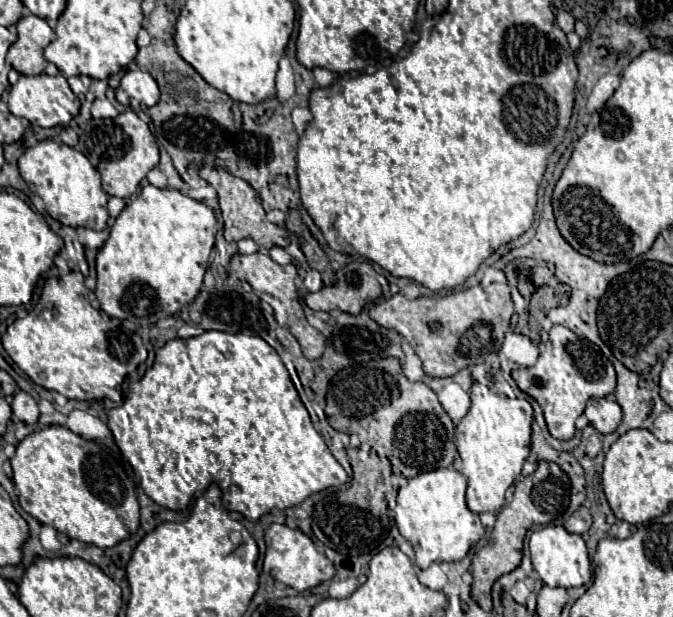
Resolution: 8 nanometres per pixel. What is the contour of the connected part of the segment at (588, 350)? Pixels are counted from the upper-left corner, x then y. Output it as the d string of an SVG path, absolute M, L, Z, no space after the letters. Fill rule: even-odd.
M560 324L552 326L548 344L540 352L538 362L530 368L514 368L512 378L522 392L540 404L548 432L558 440L570 440L574 436L574 422L584 412L588 398L612 394L616 388L614 366L600 348Z

